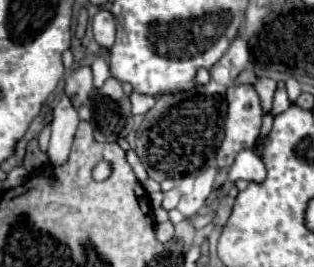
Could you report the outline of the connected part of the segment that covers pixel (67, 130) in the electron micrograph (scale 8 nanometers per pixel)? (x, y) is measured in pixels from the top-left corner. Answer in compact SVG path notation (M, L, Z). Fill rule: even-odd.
M64 96L52 112L52 138L46 152L52 166L68 162L78 122L80 122L78 112L72 108L68 96Z

